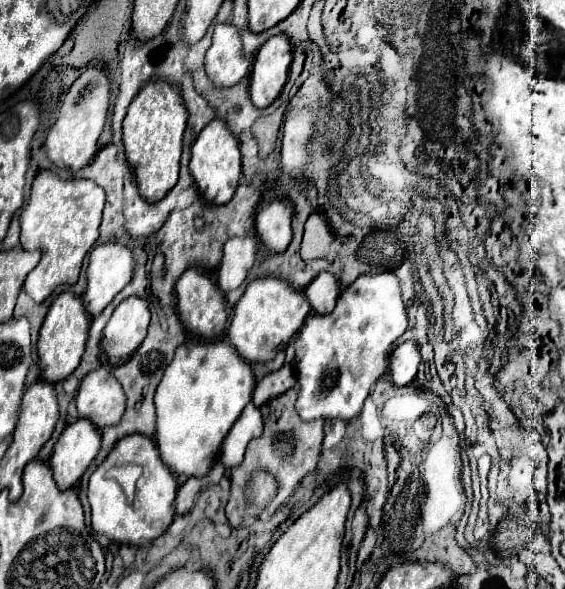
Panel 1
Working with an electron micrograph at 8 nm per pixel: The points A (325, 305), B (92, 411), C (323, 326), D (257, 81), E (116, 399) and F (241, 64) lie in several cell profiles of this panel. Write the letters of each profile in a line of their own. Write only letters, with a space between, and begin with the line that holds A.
A
B E
C
D
F

